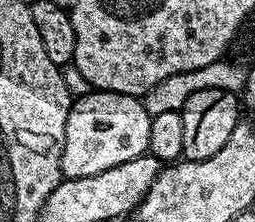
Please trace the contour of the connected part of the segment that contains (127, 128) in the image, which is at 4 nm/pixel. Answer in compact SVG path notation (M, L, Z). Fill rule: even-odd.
M91 91L77 98L70 106L64 131L63 178L100 175L100 171L108 171L108 167L120 167L120 163L128 163L128 159L143 156L148 150L150 118L137 97Z

